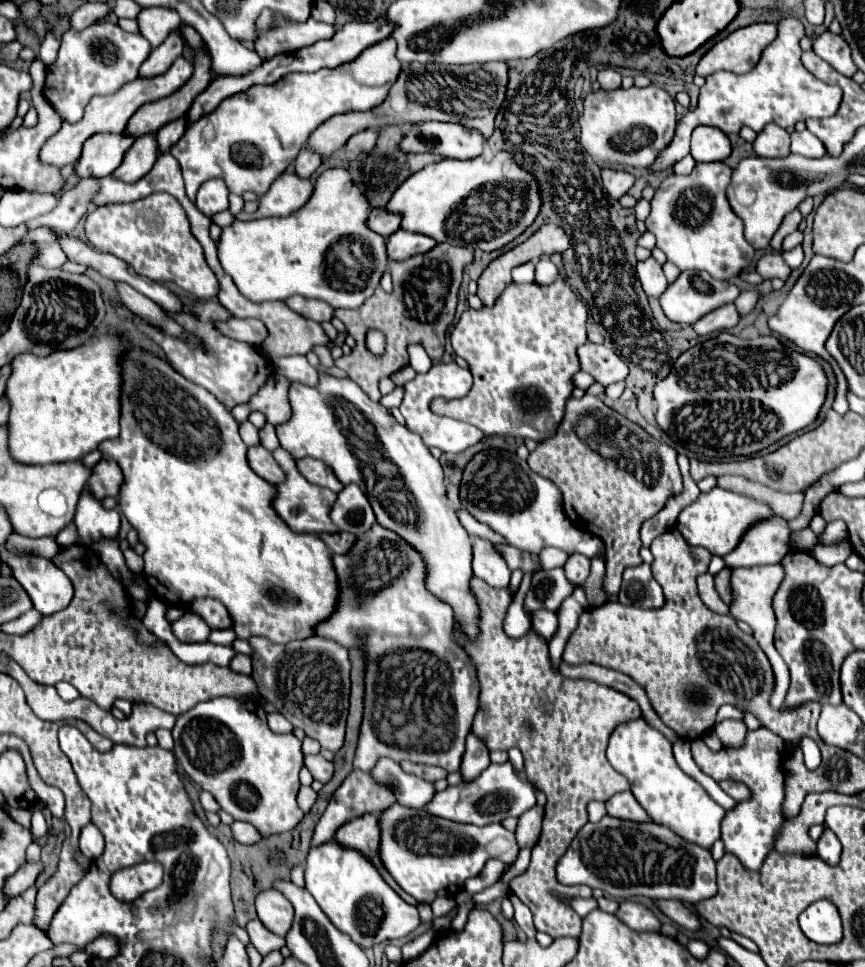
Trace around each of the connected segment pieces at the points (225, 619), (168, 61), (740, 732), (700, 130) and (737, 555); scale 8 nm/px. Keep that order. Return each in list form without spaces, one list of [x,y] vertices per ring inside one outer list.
[[[198,599],[192,601],[190,611],[198,613],[204,617],[204,621],[212,627],[212,629],[230,629],[232,627],[232,617],[228,613],[228,609],[216,601],[216,599]]]
[[[180,29],[170,31],[166,41],[160,47],[152,49],[148,59],[142,63],[140,77],[154,77],[154,75],[166,73],[170,69],[170,65],[174,63],[174,59],[182,55],[182,49],[184,49],[184,37],[182,37]]]
[[[724,719],[714,727],[714,733],[720,737],[722,745],[744,745],[744,737],[746,737],[748,729],[742,721]]]
[[[696,127],[692,133],[692,157],[696,161],[724,161],[730,151],[730,139],[716,127]]]
[[[782,517],[760,521],[748,529],[738,547],[724,555],[726,567],[754,567],[774,565],[784,559],[790,551],[790,529]]]

